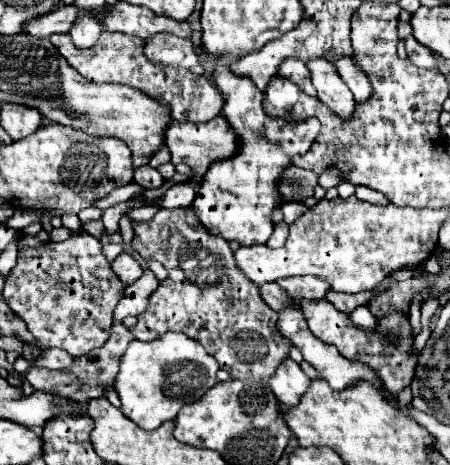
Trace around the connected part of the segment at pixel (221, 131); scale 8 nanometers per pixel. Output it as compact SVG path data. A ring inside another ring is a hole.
M218 114L212 120L202 122L202 124L194 124L194 122L172 122L168 126L168 130L166 130L166 146L168 146L170 154L172 154L172 164L184 162L198 176L204 176L208 172L210 164L232 158L236 154L236 150L238 150L238 144L240 144L238 134L230 128L228 120L222 114Z

